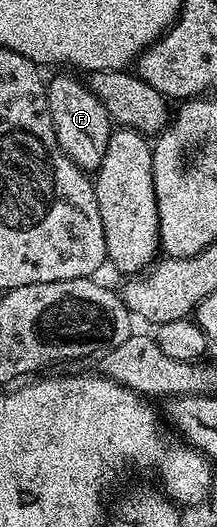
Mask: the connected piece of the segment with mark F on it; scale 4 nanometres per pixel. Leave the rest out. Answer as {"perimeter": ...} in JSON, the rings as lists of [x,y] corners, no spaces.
{"perimeter":[[[62,72],[49,79],[46,98],[49,100],[49,114],[53,120],[53,130],[61,150],[80,168],[87,172],[97,171],[107,151],[108,140],[113,131],[113,123],[103,102],[90,90],[85,81],[73,78],[73,73]]]}

